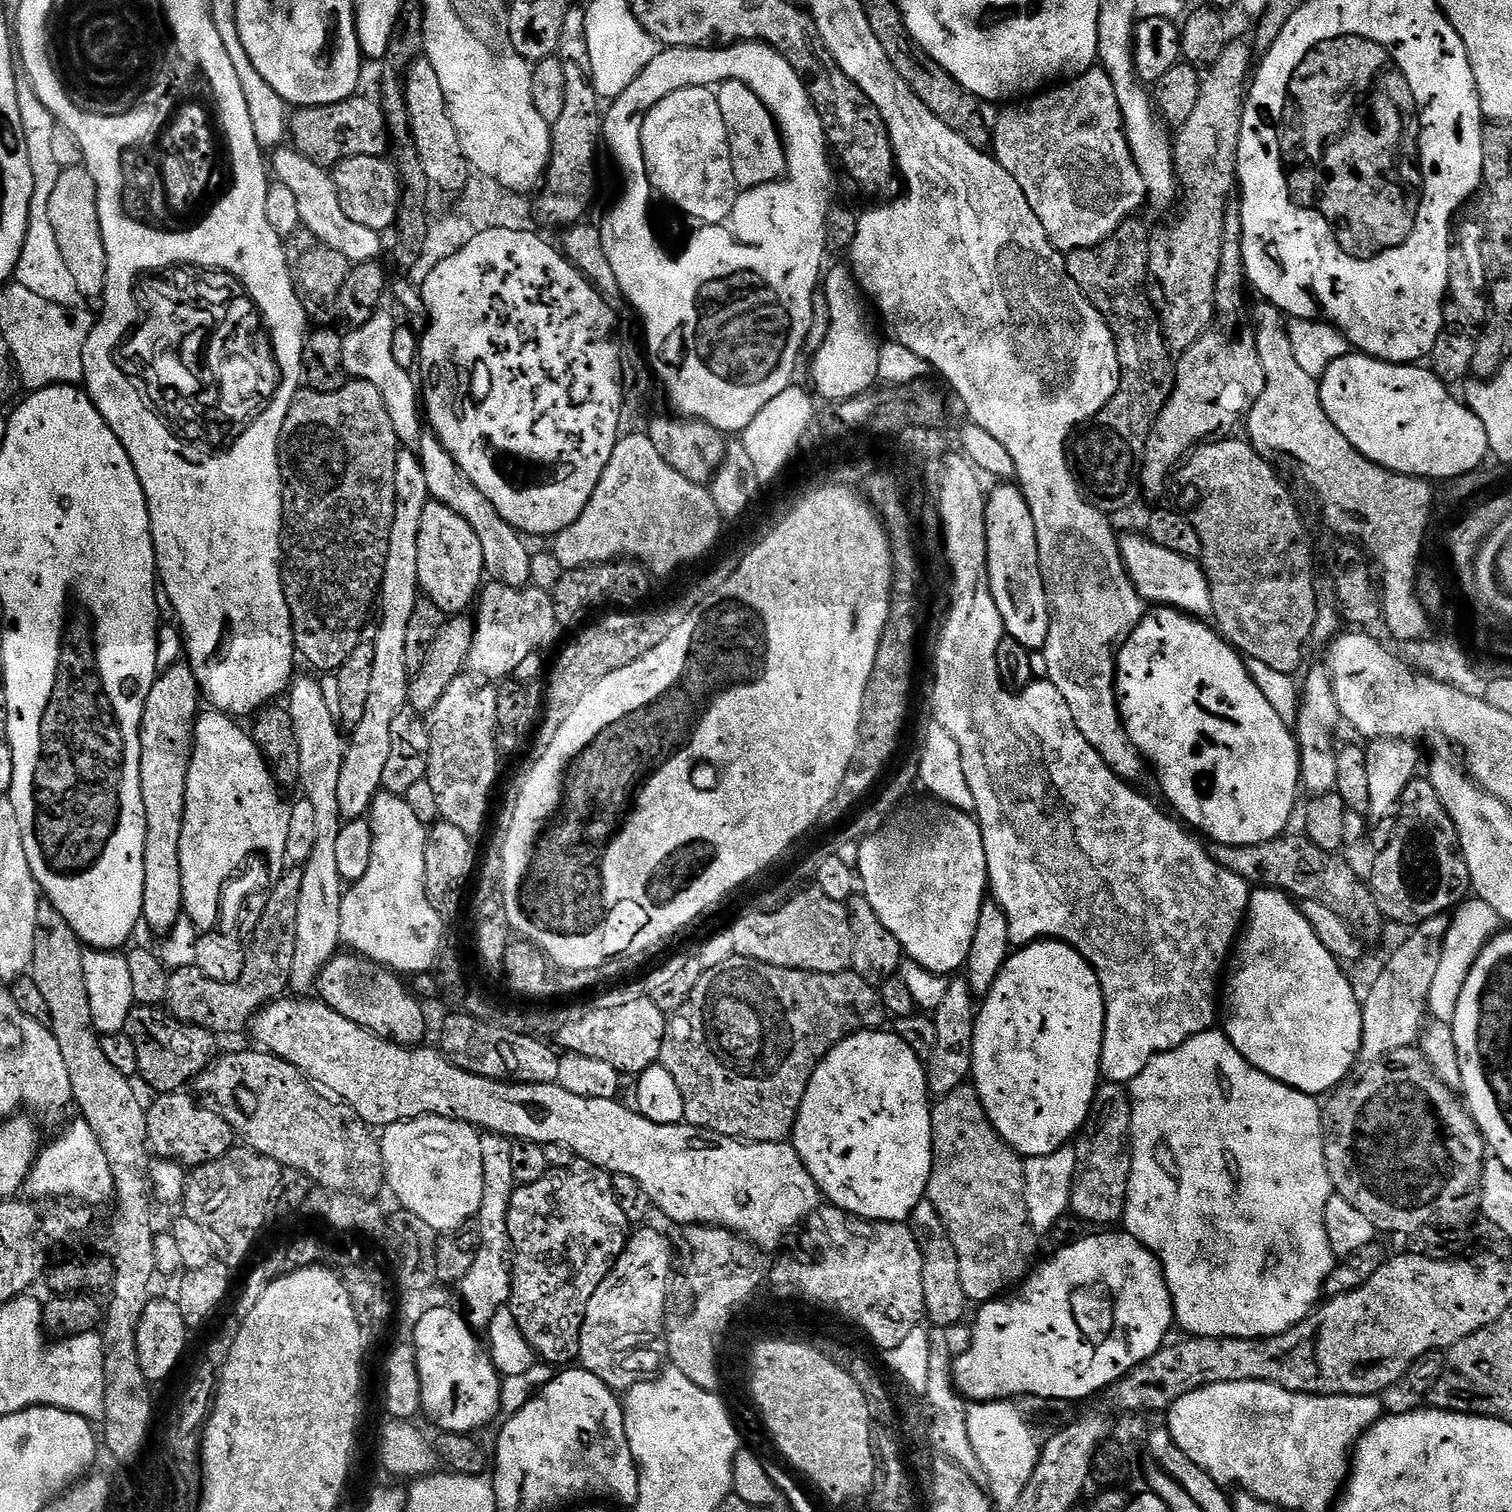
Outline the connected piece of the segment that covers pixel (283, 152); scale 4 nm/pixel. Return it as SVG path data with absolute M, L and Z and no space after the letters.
M282 146L273 151L270 156L270 168L275 179L294 194L298 201L300 223L306 231L314 234L314 238L326 242L330 250L338 250L338 254L342 254L342 258L346 258L352 266L381 259L381 233L366 226L358 226L358 222L350 222L350 218L346 218L346 213L342 211L342 202L338 202L338 190L334 186L329 169L315 164L292 146Z

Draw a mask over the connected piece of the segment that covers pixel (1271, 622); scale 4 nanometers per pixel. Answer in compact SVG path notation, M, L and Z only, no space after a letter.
M1216 438L1211 442L1205 442L1195 449L1187 457L1186 468L1192 471L1191 487L1198 495L1198 505L1192 510L1190 519L1194 530L1198 530L1198 538L1202 542L1200 560L1204 570L1204 577L1208 579L1210 586L1210 602L1212 611L1215 613L1214 624L1221 636L1248 660L1263 662L1265 666L1270 666L1270 670L1282 670L1282 674L1292 676L1299 670L1300 664L1292 660L1292 652L1300 656L1304 652L1304 647L1312 640L1312 631L1316 621L1316 580L1314 578L1314 554L1308 538L1308 532L1304 528L1304 520L1300 517L1300 512L1296 509L1296 504L1292 501L1292 496L1288 493L1288 488L1284 484L1272 484L1276 480L1276 472L1268 465L1269 461L1265 457L1256 453L1256 449L1248 443L1247 439L1232 440L1236 438Z

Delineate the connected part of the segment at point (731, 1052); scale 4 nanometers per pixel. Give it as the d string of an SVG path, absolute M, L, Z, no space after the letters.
M737 959L735 962L714 966L703 972L698 978L698 986L694 986L688 1001L679 1010L671 1013L658 1064L668 1070L677 1082L682 1102L685 1103L684 1120L692 1127L749 1144L783 1144L791 1137L792 1128L798 1118L798 1110L802 1106L802 1098L806 1094L806 1086L821 1058L847 1036L852 1036L856 1032L883 1029L884 1020L886 1024L886 1013L884 1004L880 1001L879 991L865 982L857 972L849 970L838 974L818 974L759 964L756 960Z

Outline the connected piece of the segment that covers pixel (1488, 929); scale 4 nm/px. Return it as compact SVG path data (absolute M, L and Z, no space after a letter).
M1478 898L1465 900L1459 911L1451 917L1448 933L1444 939L1442 962L1438 965L1438 975L1434 977L1434 986L1430 986L1428 995L1427 1015L1433 1021L1451 1024L1454 1014L1458 1010L1458 998L1462 994L1462 986L1466 982L1478 954L1488 945L1488 941L1501 931L1501 928L1502 921L1494 910L1494 906L1486 906L1486 902L1482 902Z

